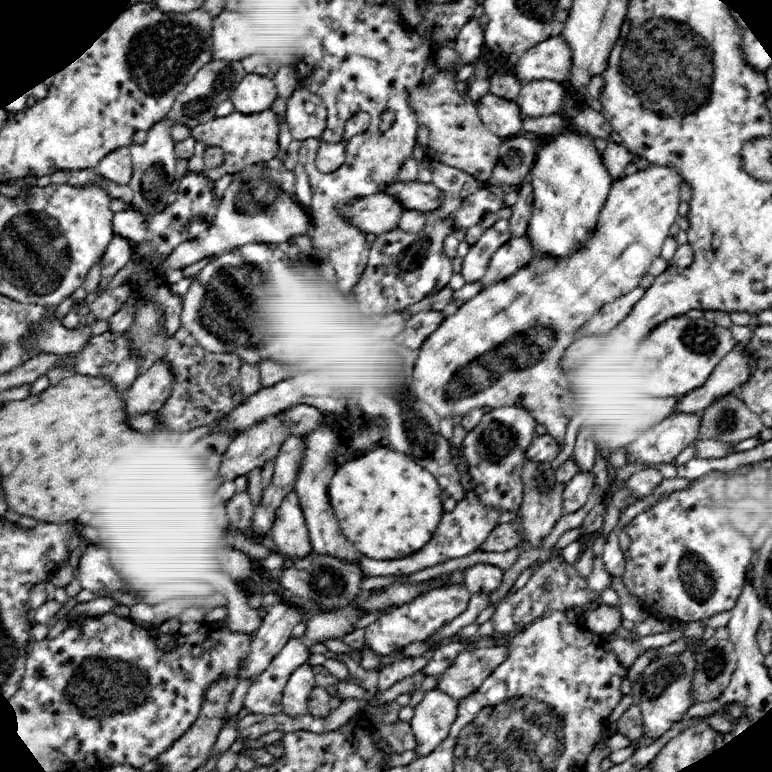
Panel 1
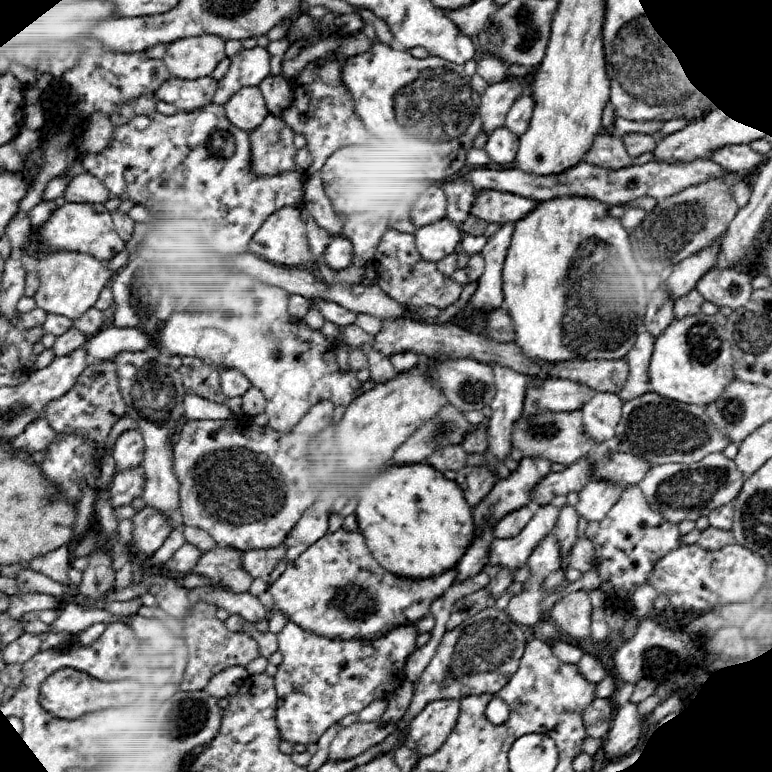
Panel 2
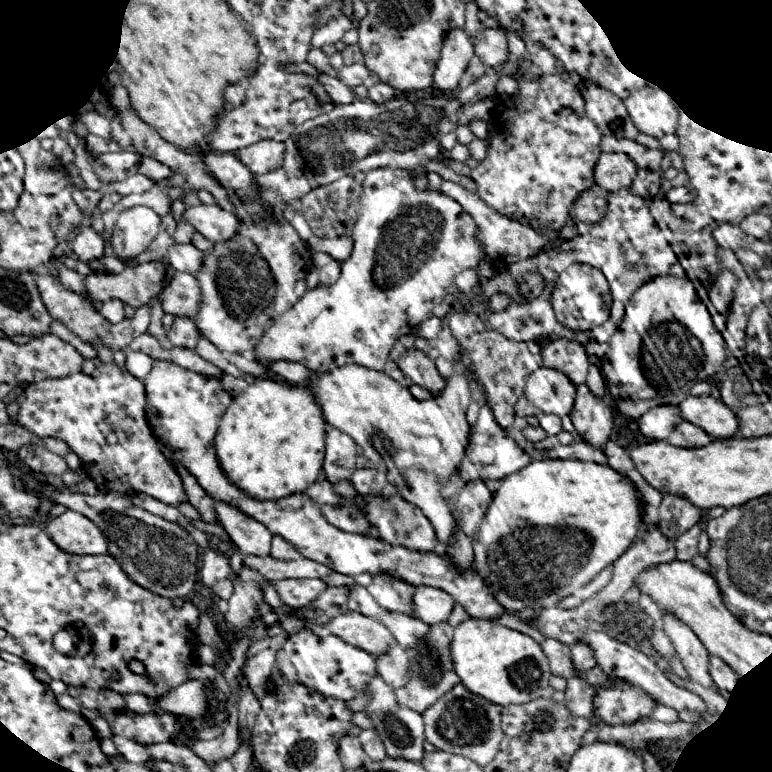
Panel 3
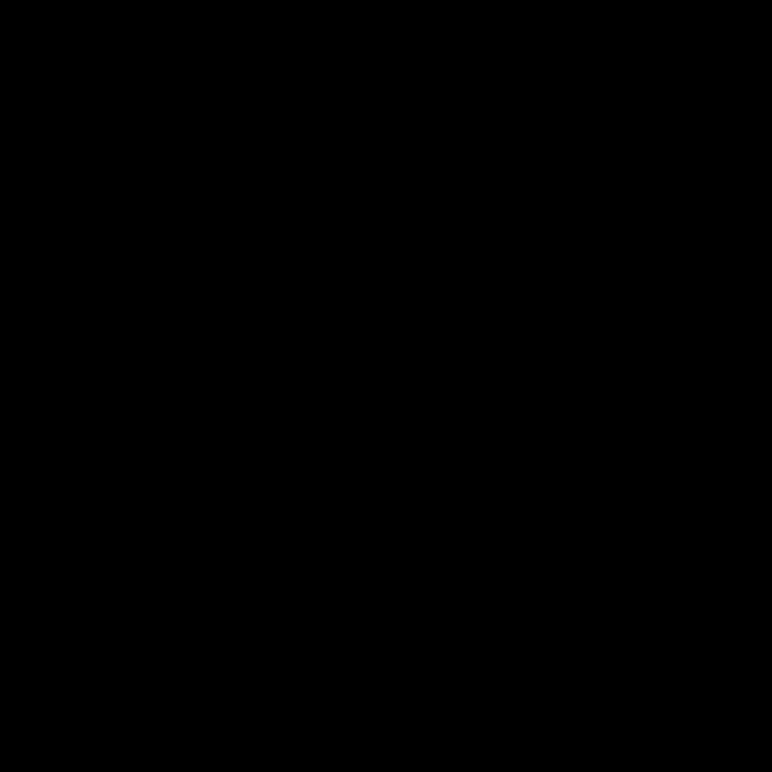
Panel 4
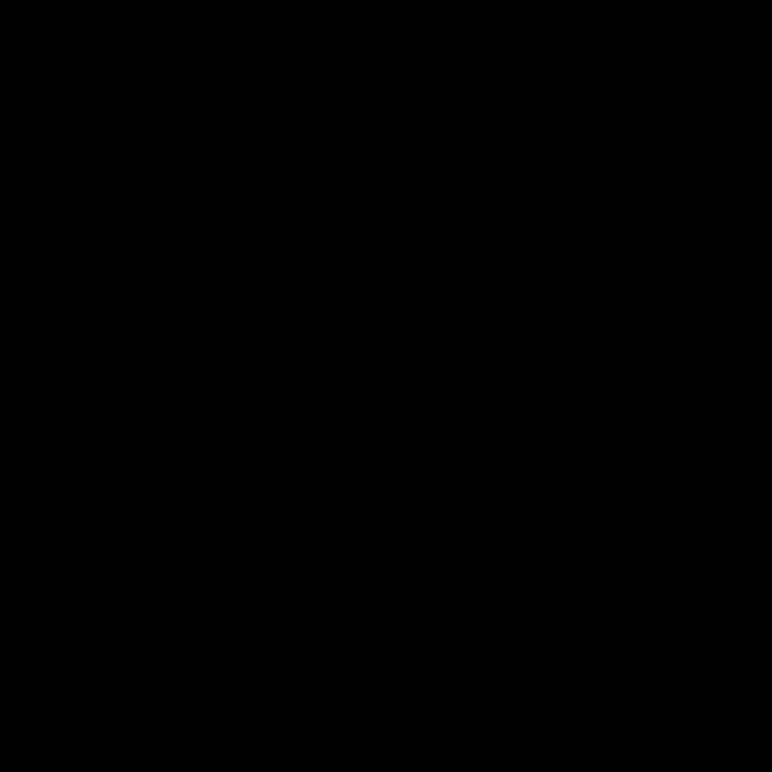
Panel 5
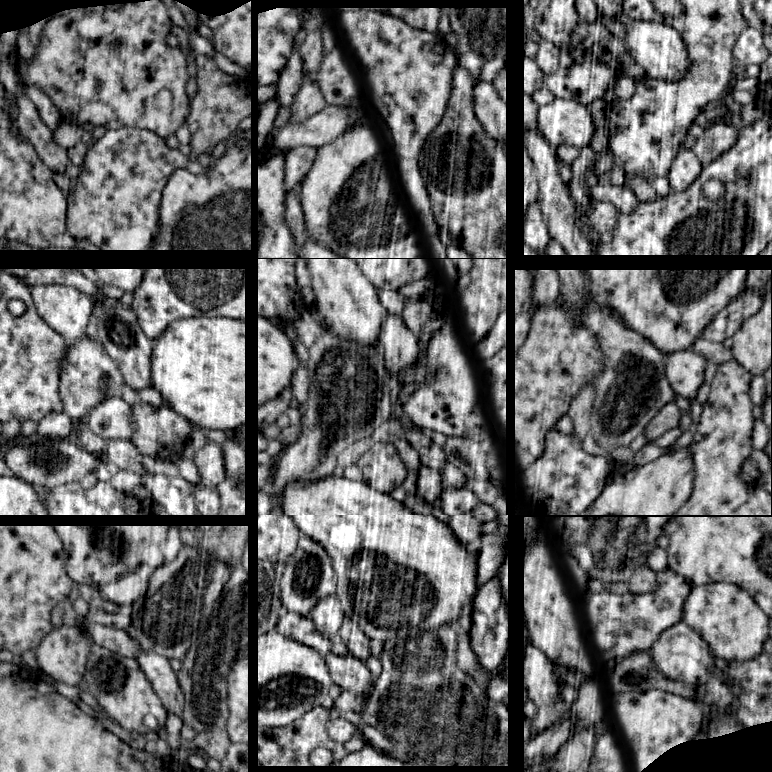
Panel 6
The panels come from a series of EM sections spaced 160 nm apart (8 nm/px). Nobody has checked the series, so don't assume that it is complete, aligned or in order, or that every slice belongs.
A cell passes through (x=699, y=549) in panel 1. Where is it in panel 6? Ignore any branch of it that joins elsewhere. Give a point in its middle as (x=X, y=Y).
(x=63, y=654)

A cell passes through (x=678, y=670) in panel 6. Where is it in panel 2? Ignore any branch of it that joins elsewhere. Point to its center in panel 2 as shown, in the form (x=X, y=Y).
(x=470, y=19)

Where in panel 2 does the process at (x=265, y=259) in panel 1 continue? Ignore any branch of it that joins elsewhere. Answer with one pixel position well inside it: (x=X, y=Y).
(x=294, y=367)

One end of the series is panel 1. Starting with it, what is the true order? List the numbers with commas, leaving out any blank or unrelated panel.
1, 3, 2, 6

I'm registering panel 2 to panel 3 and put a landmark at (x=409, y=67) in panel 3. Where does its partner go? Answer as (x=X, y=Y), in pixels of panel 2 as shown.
(x=88, y=269)

